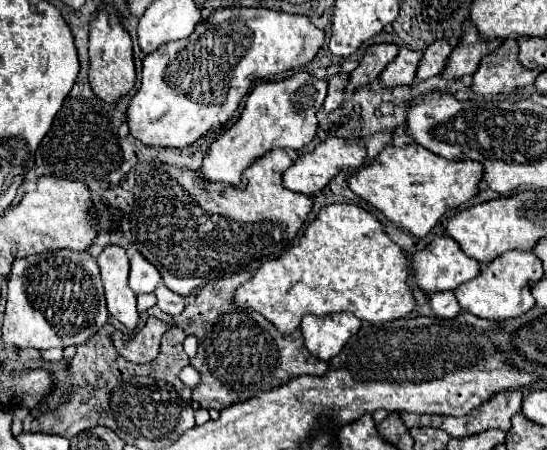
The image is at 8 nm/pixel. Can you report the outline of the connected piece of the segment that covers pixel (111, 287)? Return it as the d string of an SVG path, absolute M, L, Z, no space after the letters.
M107 245L103 253L97 257L97 263L105 285L109 313L117 321L121 321L129 331L133 331L139 323L139 313L137 313L135 293L127 285L129 257L125 249L119 245Z

